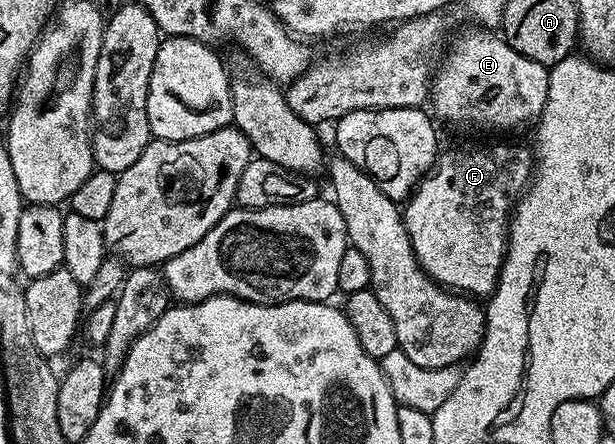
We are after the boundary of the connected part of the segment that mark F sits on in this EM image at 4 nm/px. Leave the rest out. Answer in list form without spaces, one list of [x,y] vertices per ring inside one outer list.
[[[493,145],[490,149],[449,149],[440,154],[433,163],[432,172],[422,177],[416,189],[409,194],[403,205],[403,216],[407,235],[411,239],[413,253],[417,257],[417,262],[423,267],[423,271],[430,279],[436,281],[438,285],[452,289],[454,293],[464,293],[474,299],[488,298],[493,288],[497,286],[497,280],[501,274],[501,268],[505,262],[505,252],[509,246],[509,219],[513,212],[513,207],[517,203],[518,197],[529,187],[529,182],[535,168],[535,153],[532,148],[525,145]]]

